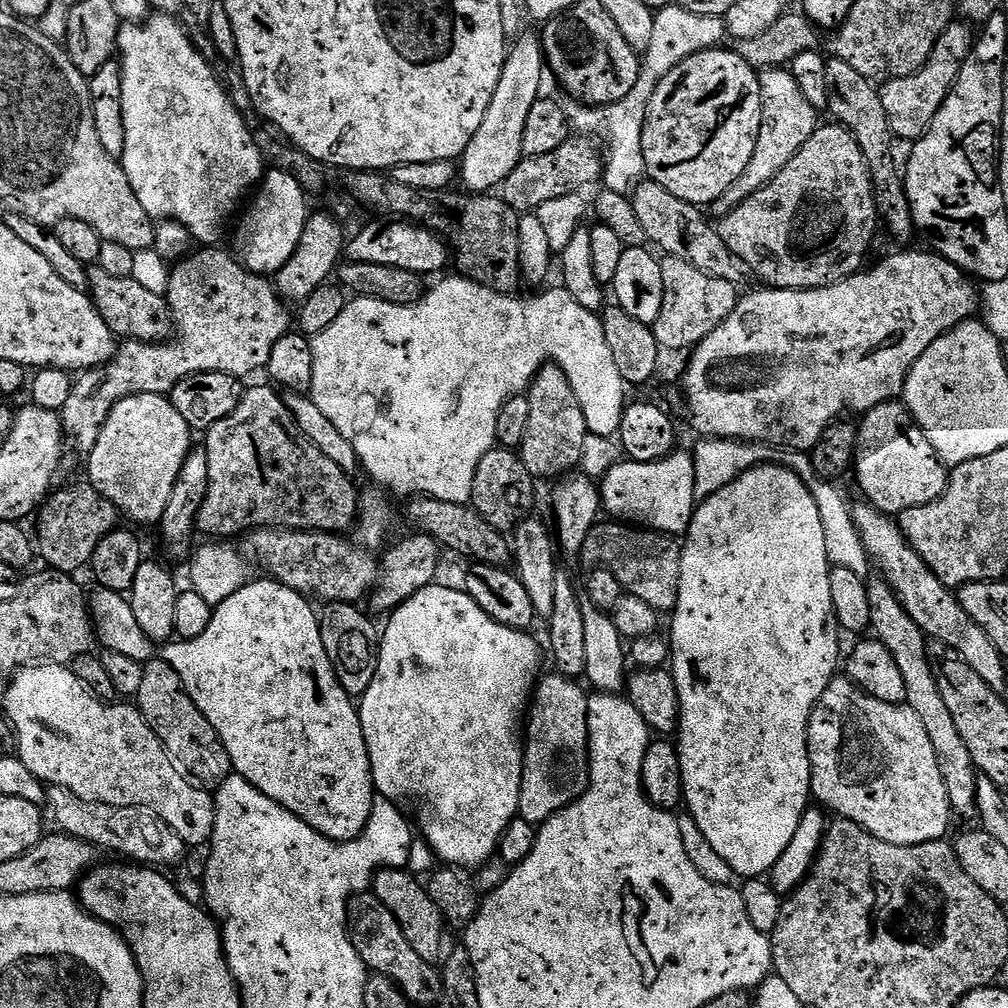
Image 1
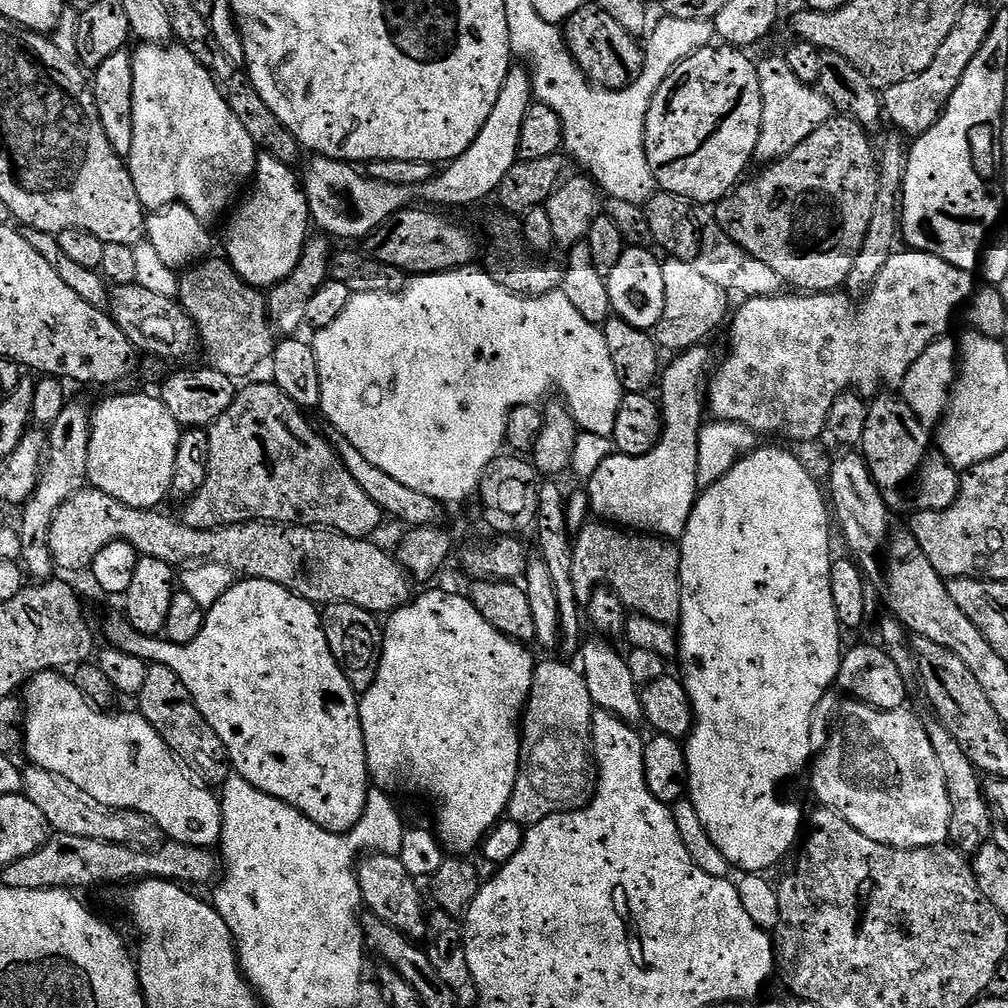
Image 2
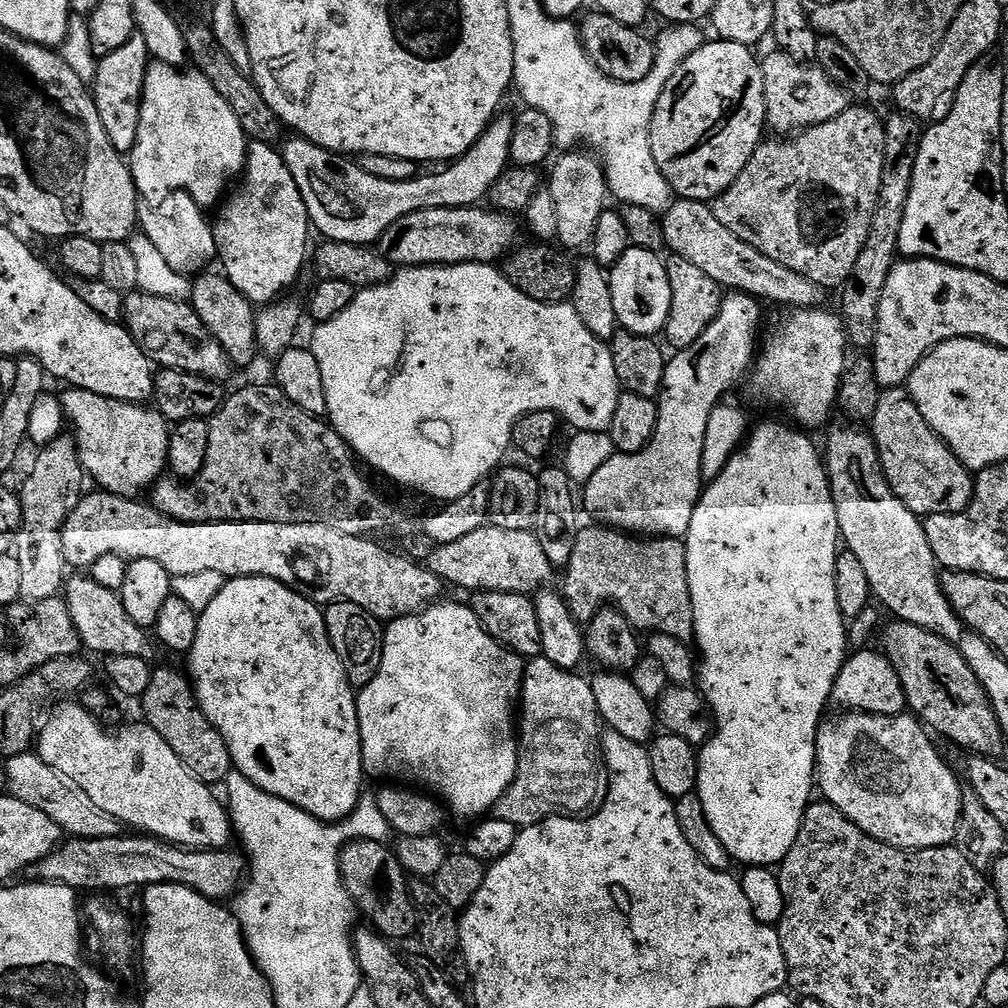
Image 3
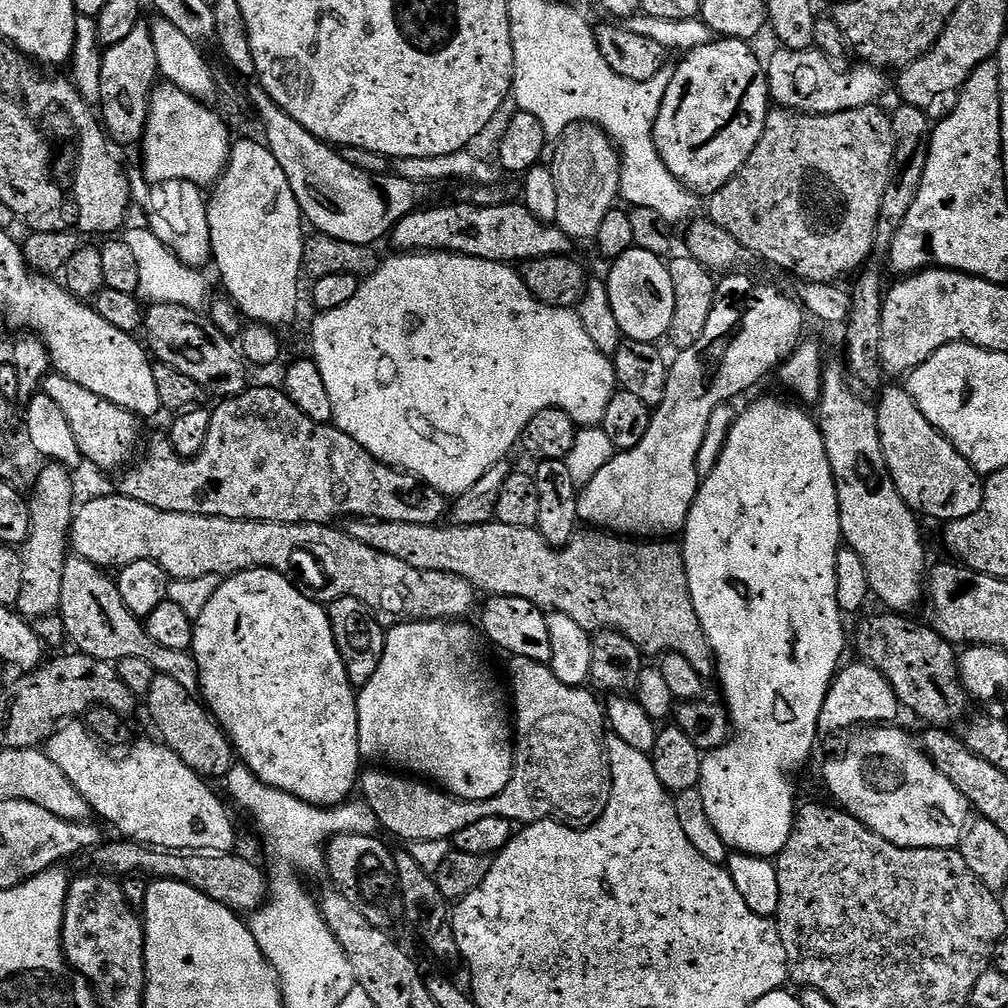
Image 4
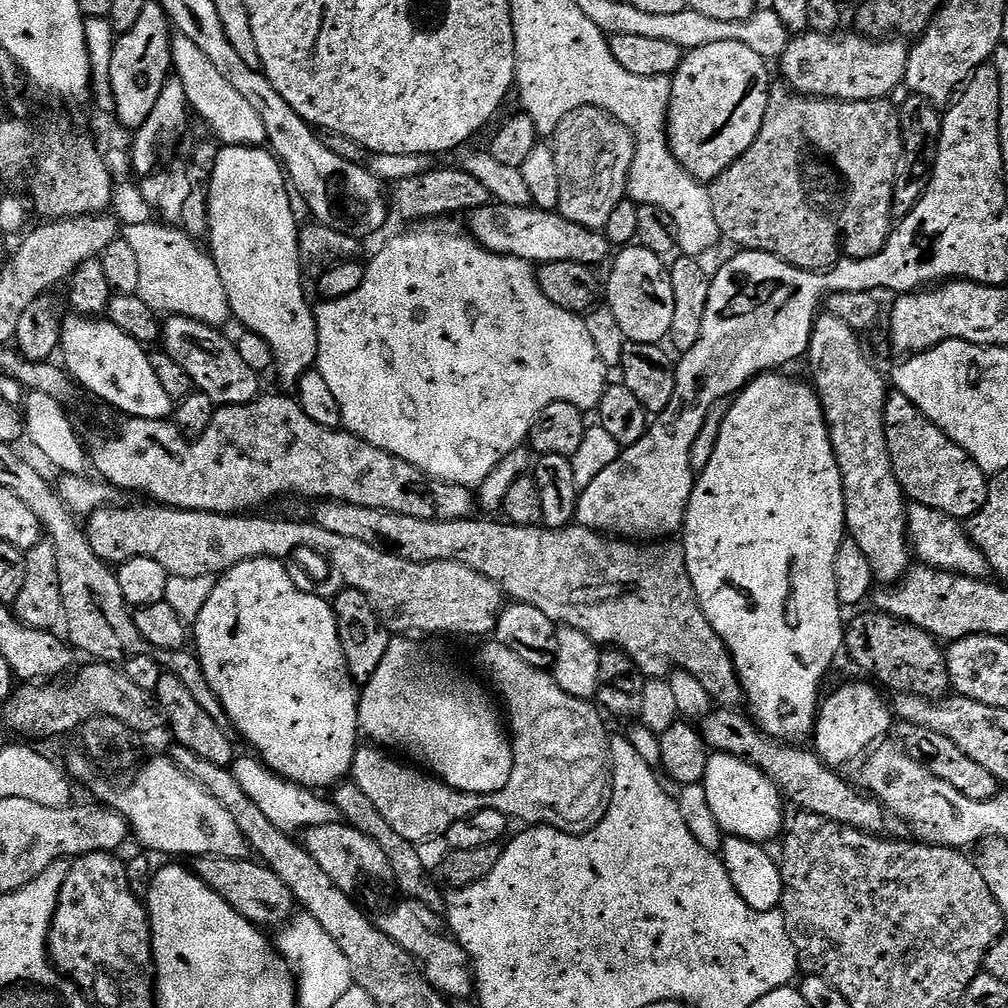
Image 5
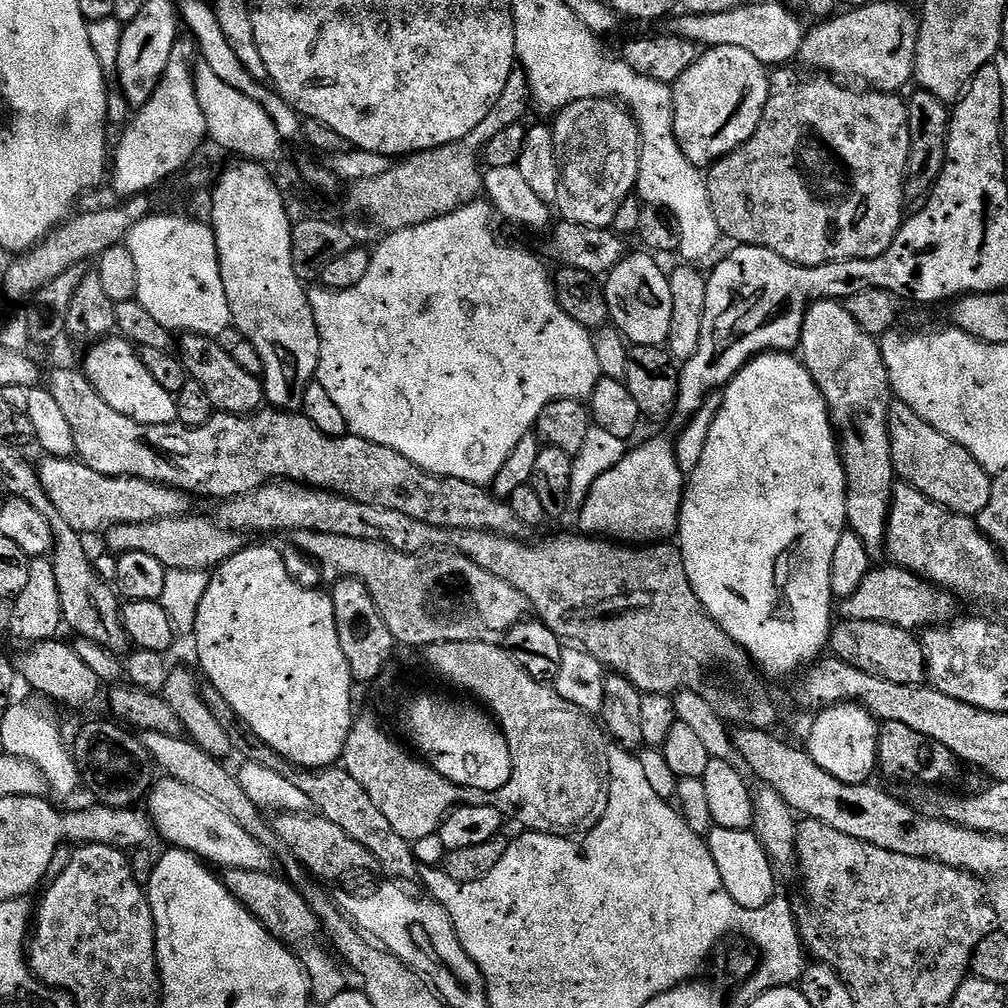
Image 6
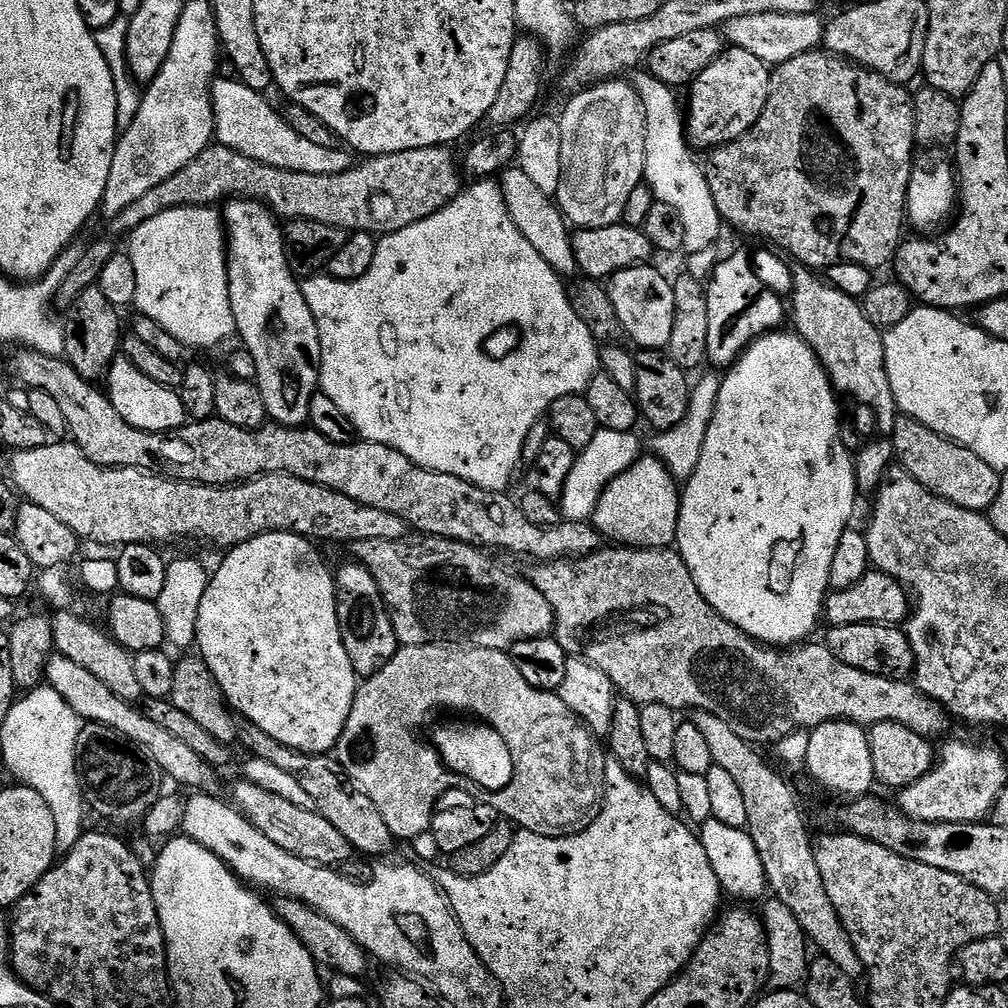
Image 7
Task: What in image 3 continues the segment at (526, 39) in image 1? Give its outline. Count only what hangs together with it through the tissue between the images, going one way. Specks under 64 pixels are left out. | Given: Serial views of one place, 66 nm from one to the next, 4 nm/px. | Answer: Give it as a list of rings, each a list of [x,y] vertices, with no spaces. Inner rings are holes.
[[[497,117],[489,124],[487,130],[480,136],[475,147],[454,163],[447,165],[440,172],[432,174],[418,174],[412,179],[386,179],[377,178],[367,174],[345,155],[330,152],[304,137],[292,136],[281,147],[281,156],[286,162],[287,169],[298,185],[299,193],[306,202],[309,223],[322,234],[323,239],[346,242],[352,245],[375,245],[382,233],[393,225],[398,218],[415,210],[442,209],[442,208],[467,208],[481,203],[490,193],[490,190],[499,180],[504,171],[509,167],[510,140],[513,138],[513,119],[511,117]]]

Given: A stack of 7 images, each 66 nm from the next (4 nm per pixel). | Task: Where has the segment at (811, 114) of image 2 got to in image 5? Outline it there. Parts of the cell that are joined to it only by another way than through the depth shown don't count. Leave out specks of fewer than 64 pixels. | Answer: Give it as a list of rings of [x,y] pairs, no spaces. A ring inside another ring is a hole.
[[[811,30],[793,35],[778,61],[783,83],[793,92],[821,100],[866,102],[891,97],[891,92],[904,84],[909,45],[900,38],[873,40],[859,34],[844,35],[823,36]]]

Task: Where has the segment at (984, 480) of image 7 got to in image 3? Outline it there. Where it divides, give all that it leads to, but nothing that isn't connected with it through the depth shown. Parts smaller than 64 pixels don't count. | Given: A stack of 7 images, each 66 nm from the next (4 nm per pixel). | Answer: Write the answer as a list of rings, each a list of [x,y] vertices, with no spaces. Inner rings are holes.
[[[907,387],[881,391],[878,410],[870,421],[872,441],[890,482],[890,490],[914,515],[958,514],[972,501],[973,473],[946,446],[946,442],[922,418]]]

